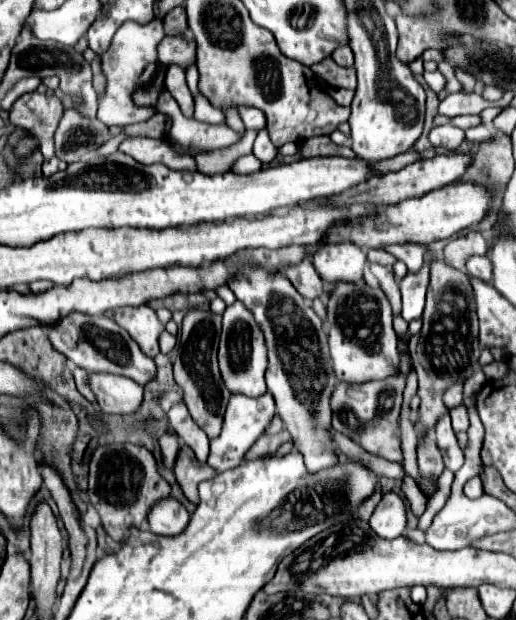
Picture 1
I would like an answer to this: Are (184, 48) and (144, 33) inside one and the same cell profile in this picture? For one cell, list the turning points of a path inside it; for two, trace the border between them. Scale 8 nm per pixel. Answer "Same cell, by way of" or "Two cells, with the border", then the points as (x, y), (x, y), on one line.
Two cells, with the border (159, 66), (157, 62), (156, 45), (159, 44), (159, 42), (166, 35), (187, 35)

